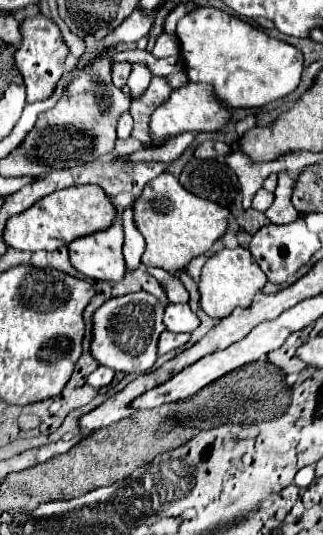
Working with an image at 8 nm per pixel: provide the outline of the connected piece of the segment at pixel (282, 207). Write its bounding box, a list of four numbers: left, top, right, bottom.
[265,173,299,223]

